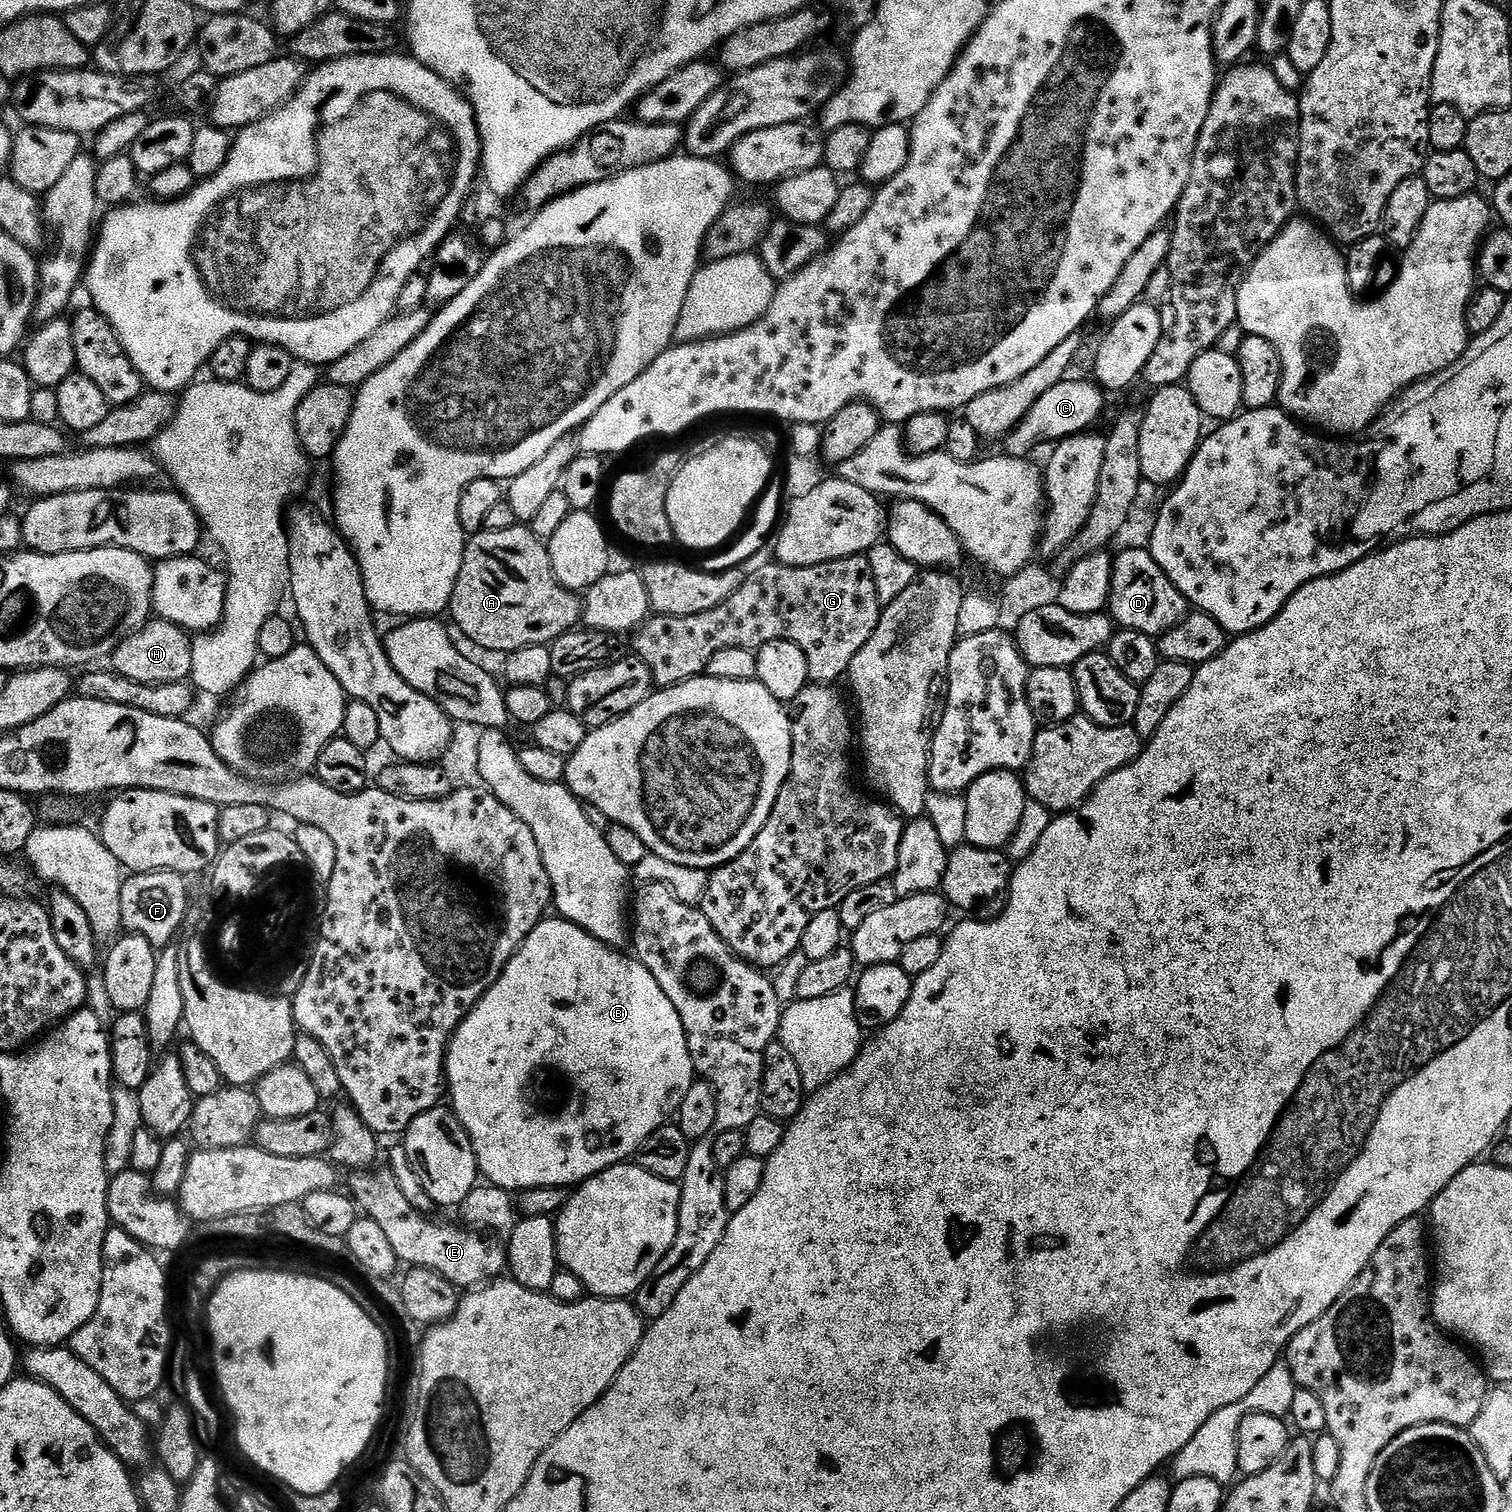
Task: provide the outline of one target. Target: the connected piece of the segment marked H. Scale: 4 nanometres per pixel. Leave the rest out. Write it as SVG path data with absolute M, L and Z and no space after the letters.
M152 618L133 636L126 637L117 646L110 657L111 667L118 674L143 684L187 681L192 674L192 642L193 637L183 628L159 618Z

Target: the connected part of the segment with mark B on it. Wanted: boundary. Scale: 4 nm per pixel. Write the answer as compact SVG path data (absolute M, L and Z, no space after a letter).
M545 918L538 926L534 926L534 930L530 930L528 937L520 943L519 950L502 970L502 974L492 981L484 997L468 1011L468 1016L456 1027L444 1053L446 1096L447 1099L452 1099L452 1111L462 1122L466 1134L470 1134L479 1175L489 1185L507 1190L567 1189L568 1184L579 1186L599 1172L605 1172L607 1168L631 1161L642 1142L646 1142L646 1138L650 1138L654 1130L669 1123L670 1118L679 1113L682 1098L686 1098L686 1090L690 1090L690 1086L697 1079L682 1018L678 1018L674 1002L666 998L654 974L650 974L650 970L646 970L646 966L642 966L639 960L608 947L578 925L563 918L555 919Z

